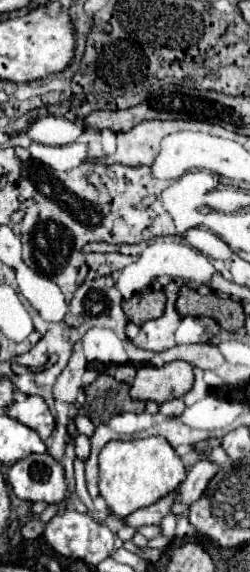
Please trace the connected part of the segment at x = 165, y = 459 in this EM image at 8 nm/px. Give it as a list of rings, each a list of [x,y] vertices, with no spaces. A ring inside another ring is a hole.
[[[162,436],[138,438],[126,442],[122,440],[108,442],[102,448],[98,462],[100,462],[100,472],[98,472],[100,496],[106,500],[108,508],[120,518],[126,518],[132,512],[154,504],[162,496],[176,490],[186,478],[186,468],[180,456]]]

